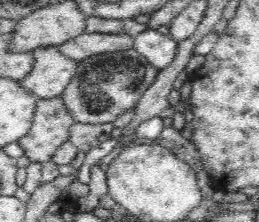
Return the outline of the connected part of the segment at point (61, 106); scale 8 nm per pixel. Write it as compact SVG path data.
M61 96L55 99L38 99L31 129L18 142L25 150L25 156L31 161L45 163L69 139L69 127L74 123Z

